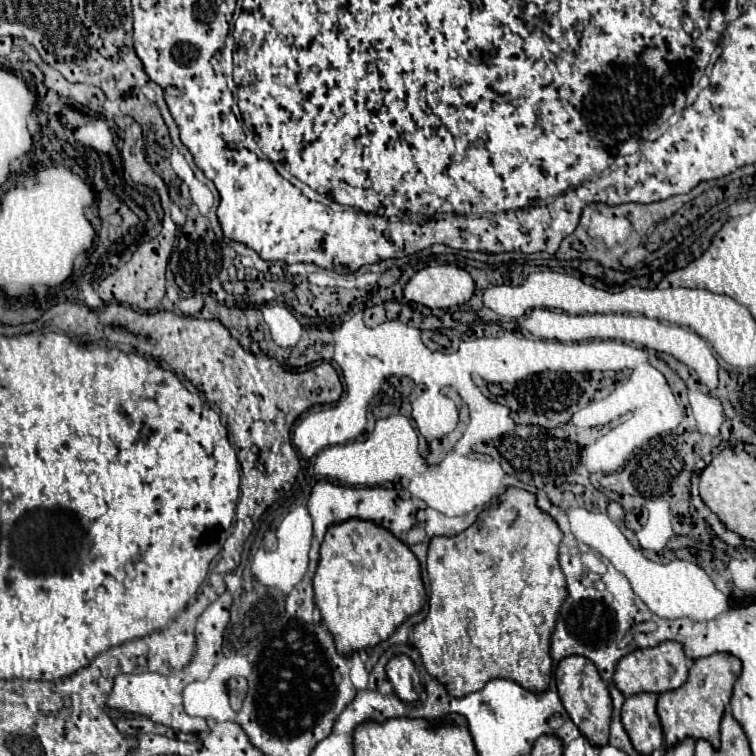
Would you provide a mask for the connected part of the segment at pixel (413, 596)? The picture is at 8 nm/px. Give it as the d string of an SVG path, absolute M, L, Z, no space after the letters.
M349 518L327 530L313 588L321 620L333 634L341 654L373 648L389 638L427 600L421 566L411 548L383 526L361 518Z

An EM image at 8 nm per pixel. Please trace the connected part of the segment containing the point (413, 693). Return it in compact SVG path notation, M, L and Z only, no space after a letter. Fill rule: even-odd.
M405 654L393 656L387 664L387 678L391 680L393 690L401 700L413 702L419 698L421 682L419 682L417 668L413 666L409 656L405 656Z

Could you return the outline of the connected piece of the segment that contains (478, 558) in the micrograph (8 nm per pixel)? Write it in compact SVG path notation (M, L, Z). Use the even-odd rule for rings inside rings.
M509 486L485 512L481 512L477 516L477 520L467 530L463 530L463 532L459 532L455 536L433 536L431 538L431 542L429 542L429 556L427 556L427 572L429 572L429 586L431 586L429 614L425 616L423 622L419 622L413 628L411 644L419 650L419 654L423 658L423 664L425 664L425 670L431 676L435 676L437 680L441 680L447 686L451 696L461 698L461 696L465 696L469 692L481 690L493 678L515 680L517 684L521 684L527 690L545 690L549 686L549 680L551 680L549 638L551 638L551 632L555 628L559 606L561 606L561 602L567 596L565 576L563 576L563 572L559 568L559 562L557 562L557 548L559 548L561 538L563 538L563 532L559 530L557 522L547 512L543 512L537 506L535 494L529 492L529 490L523 490L523 488L515 488L515 486Z

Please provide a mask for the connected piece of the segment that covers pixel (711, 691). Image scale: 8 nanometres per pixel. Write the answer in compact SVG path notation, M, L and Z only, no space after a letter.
M717 652L705 658L697 658L683 686L679 686L677 690L659 694L657 712L659 712L661 724L665 730L665 740L669 746L691 736L695 740L705 738L715 748L719 748L719 724L721 724L723 708L729 704L731 690L733 690L733 684L739 672L741 672L741 662L733 654Z

